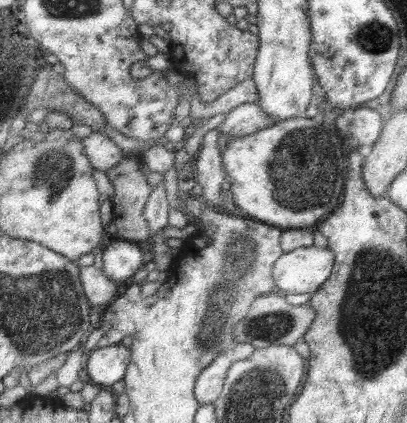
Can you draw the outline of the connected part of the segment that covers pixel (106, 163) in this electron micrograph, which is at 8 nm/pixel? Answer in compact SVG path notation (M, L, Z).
M92 132L83 139L83 144L86 155L90 157L91 163L98 171L107 172L126 156L116 143L103 133Z

